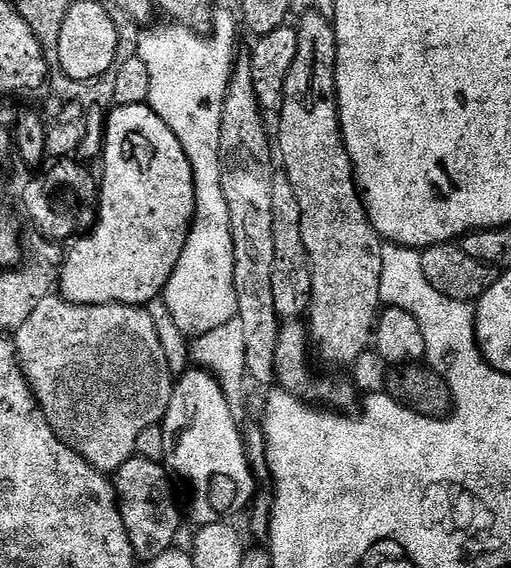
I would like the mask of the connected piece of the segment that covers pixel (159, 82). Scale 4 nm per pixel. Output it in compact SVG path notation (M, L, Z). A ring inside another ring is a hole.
M228 12L215 13L210 25L212 40L208 34L193 32L184 24L175 22L164 22L161 28L147 27L140 33L136 51L142 62L146 62L146 70L150 70L150 98L147 105L154 110L154 114L158 114L158 118L162 118L162 122L166 122L166 126L170 126L170 130L174 130L178 142L182 142L182 150L186 150L186 158L190 158L194 174L196 213L192 219L192 228L188 232L182 258L178 258L178 266L174 266L174 274L170 274L170 282L162 293L175 325L187 338L210 334L210 330L226 326L226 322L236 319L238 310L238 298L234 290L234 234L230 230L230 209L226 207L226 198L222 195L220 169L222 106L226 102L232 66L238 59L238 51L236 52L238 20L235 15L233 16Z

